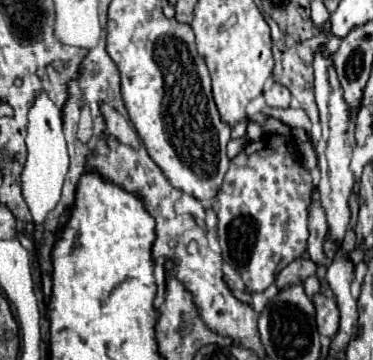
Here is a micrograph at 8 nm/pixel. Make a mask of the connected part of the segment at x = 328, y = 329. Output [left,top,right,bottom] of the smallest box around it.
[312,295,340,337]

